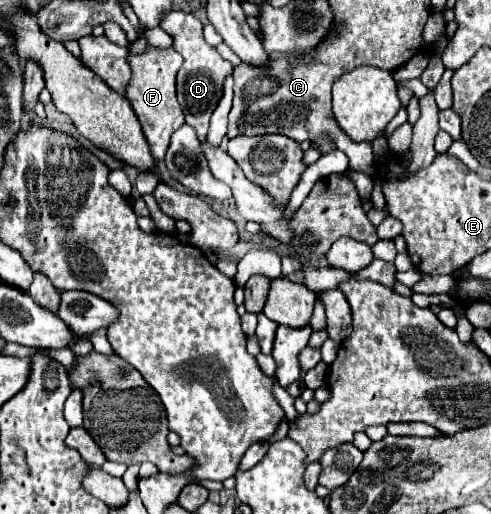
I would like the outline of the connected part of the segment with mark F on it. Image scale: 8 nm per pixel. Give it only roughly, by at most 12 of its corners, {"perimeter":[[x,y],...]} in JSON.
{"perimeter":[[149,46],[129,54],[125,98],[155,160],[185,124],[175,98],[183,58]]}

